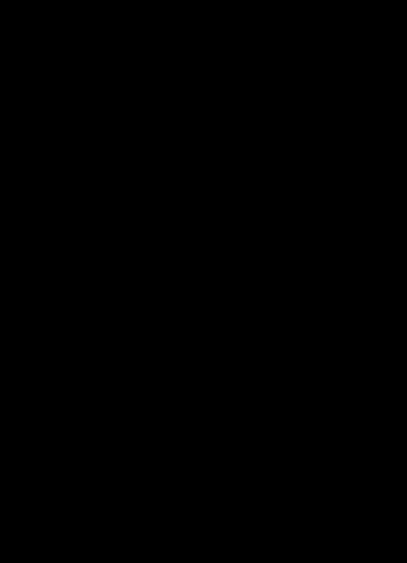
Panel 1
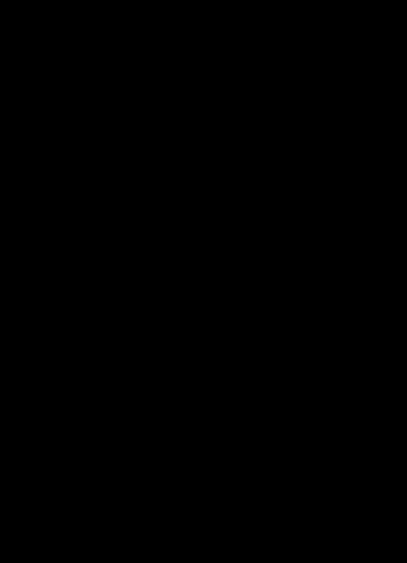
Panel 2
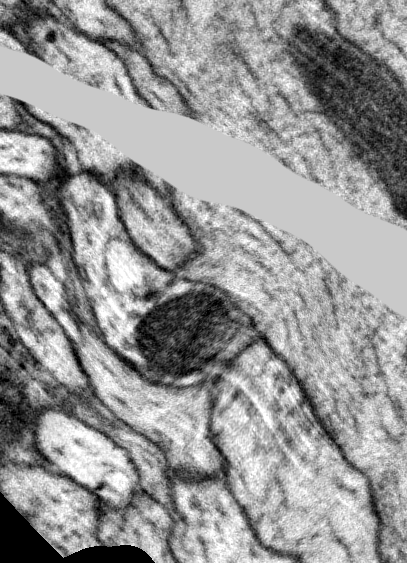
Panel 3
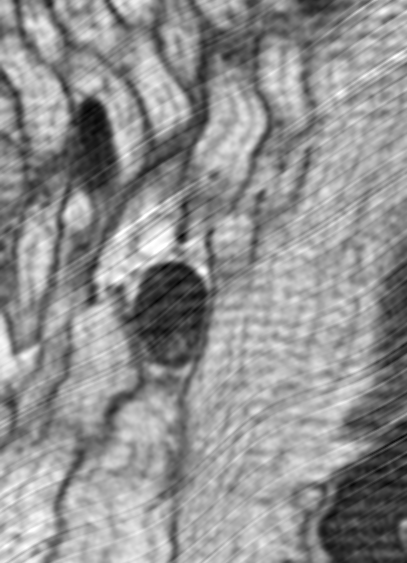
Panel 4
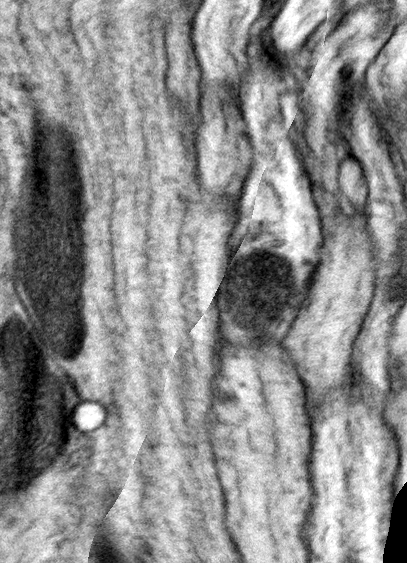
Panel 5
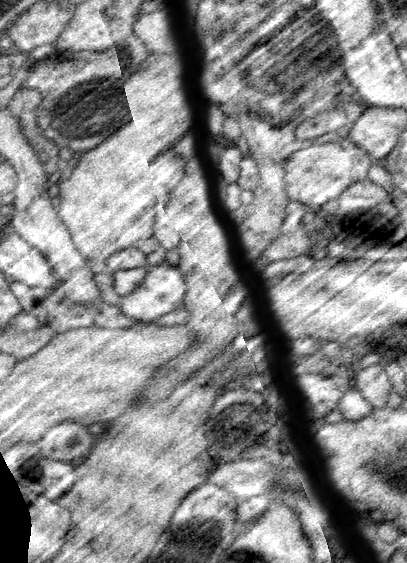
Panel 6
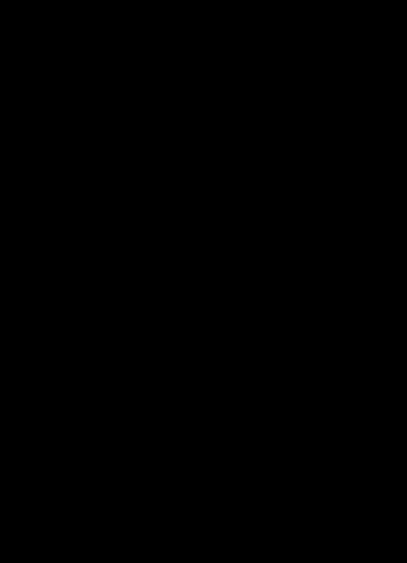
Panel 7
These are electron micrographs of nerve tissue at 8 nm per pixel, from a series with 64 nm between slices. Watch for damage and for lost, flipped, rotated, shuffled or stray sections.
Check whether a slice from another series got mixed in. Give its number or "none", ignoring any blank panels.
6

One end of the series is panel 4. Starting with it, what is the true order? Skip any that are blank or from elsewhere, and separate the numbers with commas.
4, 3, 5

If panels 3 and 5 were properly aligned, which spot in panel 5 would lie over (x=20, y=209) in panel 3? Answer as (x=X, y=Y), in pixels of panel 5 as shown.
(x=317, y=100)

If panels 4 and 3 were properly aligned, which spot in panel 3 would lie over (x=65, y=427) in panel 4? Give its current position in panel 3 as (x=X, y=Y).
(x=206, y=489)

